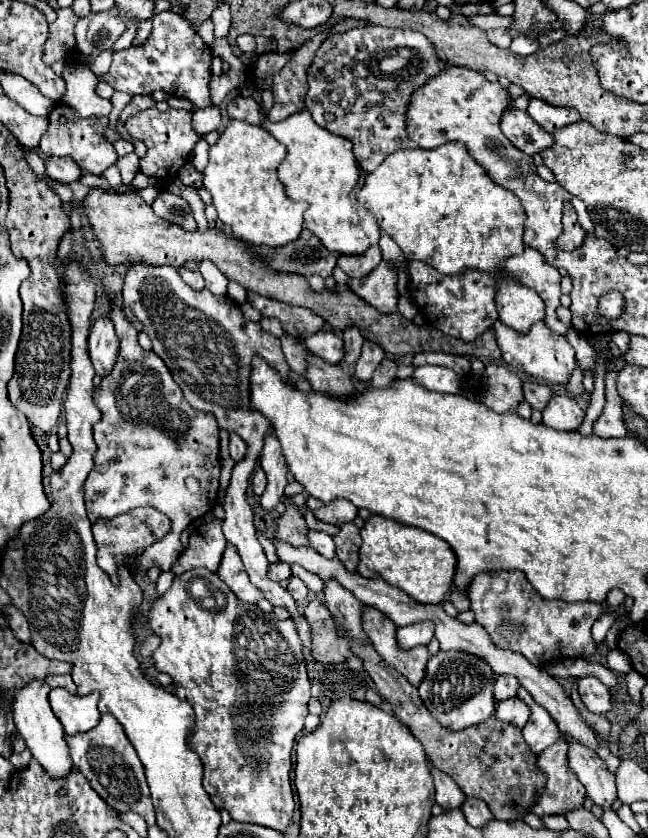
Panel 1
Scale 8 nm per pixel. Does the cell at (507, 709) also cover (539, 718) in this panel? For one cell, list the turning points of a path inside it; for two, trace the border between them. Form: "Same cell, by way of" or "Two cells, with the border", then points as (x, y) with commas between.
Two cells, with the border (516, 697), (520, 698), (520, 700), (523, 700), (530, 709), (530, 719), (528, 720), (528, 722), (526, 722), (526, 725), (521, 729)

